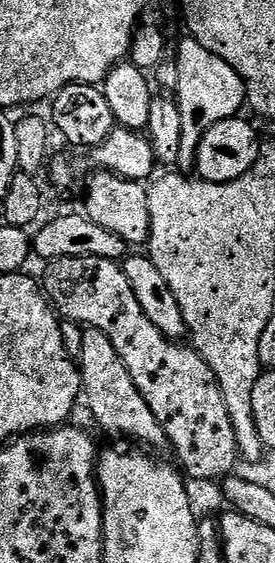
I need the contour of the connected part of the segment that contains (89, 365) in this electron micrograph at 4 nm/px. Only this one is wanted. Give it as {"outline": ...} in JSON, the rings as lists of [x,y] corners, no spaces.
{"outline":[[[86,328],[83,334],[84,350],[80,353],[76,363],[82,378],[84,404],[90,407],[94,420],[106,432],[114,436],[131,436],[139,440],[139,445],[158,448],[167,443],[164,430],[160,422],[156,422],[156,414],[148,410],[148,402],[136,390],[136,382],[132,382],[132,374],[128,374],[128,366],[116,354],[116,346],[112,346],[112,338],[95,328]]]}

